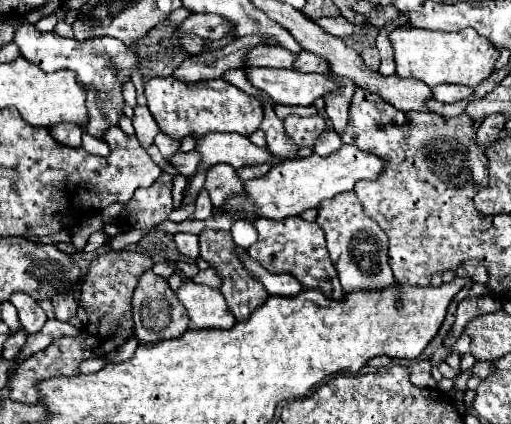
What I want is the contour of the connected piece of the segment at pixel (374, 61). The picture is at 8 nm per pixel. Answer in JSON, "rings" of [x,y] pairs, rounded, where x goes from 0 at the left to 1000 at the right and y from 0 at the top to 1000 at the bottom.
{"rings":[[[724,106],[720,116],[712,116],[705,130],[708,130],[708,139],[712,139],[712,149],[716,149],[720,163],[736,167],[744,158],[744,130],[740,130],[740,116],[732,106]]]}

